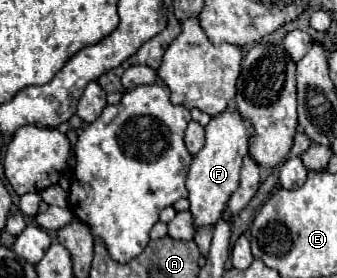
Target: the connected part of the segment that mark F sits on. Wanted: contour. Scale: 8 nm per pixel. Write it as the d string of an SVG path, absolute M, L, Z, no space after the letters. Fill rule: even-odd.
M225 110L211 118L211 122L205 126L205 146L195 154L193 164L187 174L187 190L189 190L189 212L193 214L193 226L205 228L213 226L227 206L227 200L231 192L239 186L239 172L241 172L241 160L245 154L249 154L249 136L253 134L247 120L239 116L239 112Z

